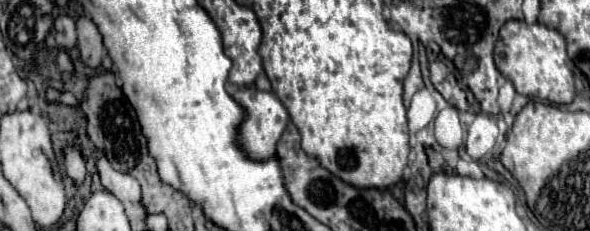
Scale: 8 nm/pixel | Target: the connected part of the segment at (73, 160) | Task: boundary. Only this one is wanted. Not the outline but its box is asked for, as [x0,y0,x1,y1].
[65,148,85,184]

